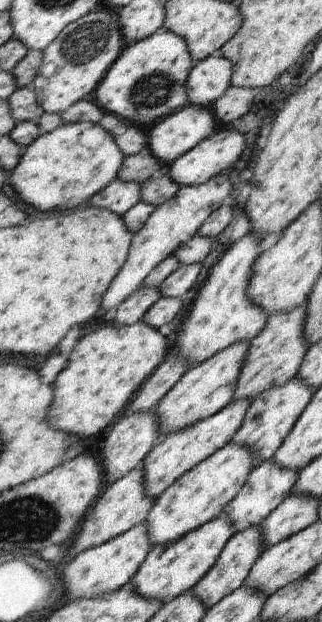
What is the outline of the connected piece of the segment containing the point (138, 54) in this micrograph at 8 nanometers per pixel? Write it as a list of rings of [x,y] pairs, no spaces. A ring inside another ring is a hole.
[[[161,29],[142,41],[124,47],[93,91],[92,98],[106,112],[134,121],[139,126],[152,125],[191,104],[185,83],[193,65],[184,39]]]

